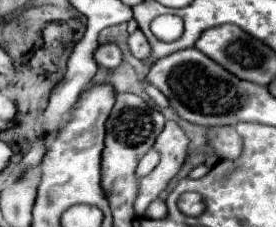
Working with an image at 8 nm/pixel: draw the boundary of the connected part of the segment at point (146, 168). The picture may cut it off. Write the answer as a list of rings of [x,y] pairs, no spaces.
[[[151,149],[141,161],[139,161],[139,167],[137,167],[137,177],[143,177],[143,175],[147,175],[147,173],[151,173],[153,171],[153,167],[159,163],[159,153],[157,153],[157,149]]]

